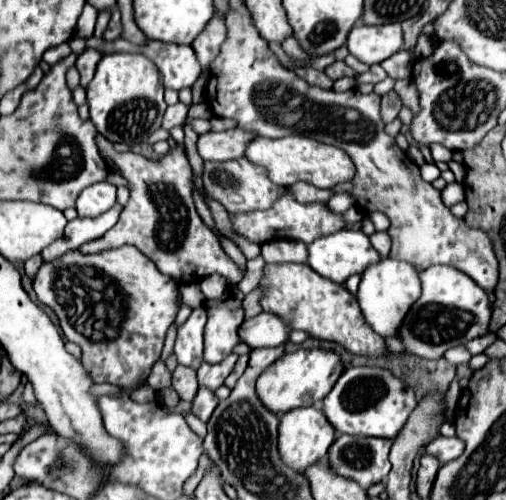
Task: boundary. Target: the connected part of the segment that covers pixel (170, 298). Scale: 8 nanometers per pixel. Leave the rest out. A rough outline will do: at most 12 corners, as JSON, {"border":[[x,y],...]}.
{"border":[[133,245],[43,263],[93,381],[147,383],[179,283]]}

